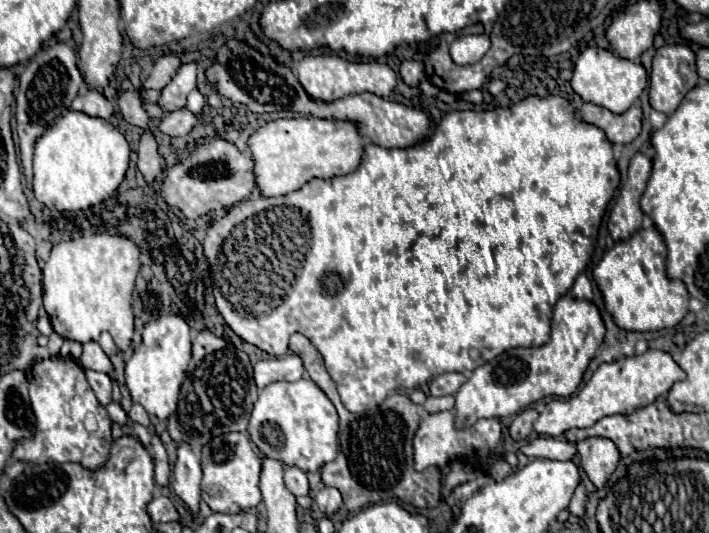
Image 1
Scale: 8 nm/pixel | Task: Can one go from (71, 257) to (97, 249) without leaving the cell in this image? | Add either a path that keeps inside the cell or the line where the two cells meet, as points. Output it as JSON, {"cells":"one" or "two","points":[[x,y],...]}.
{"cells":"one","points":[[85,257]]}

